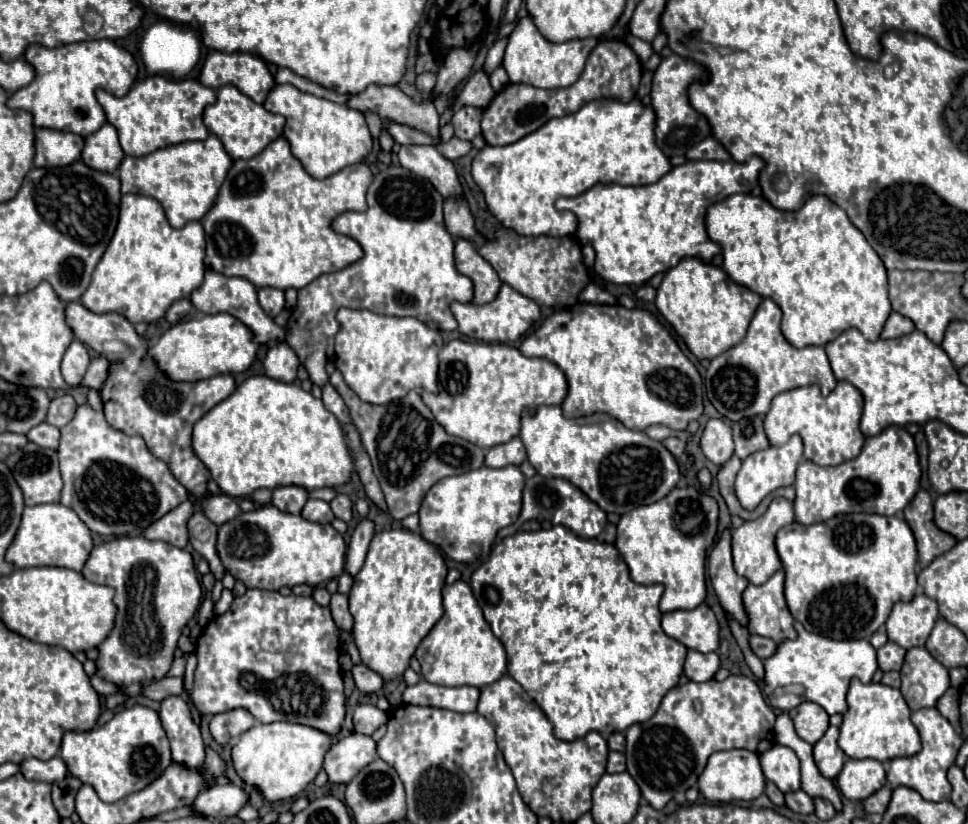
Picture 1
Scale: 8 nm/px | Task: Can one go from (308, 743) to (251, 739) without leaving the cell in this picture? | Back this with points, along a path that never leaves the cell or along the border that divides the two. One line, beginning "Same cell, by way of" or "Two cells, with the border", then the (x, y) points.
Same cell, by way of (280, 740)

